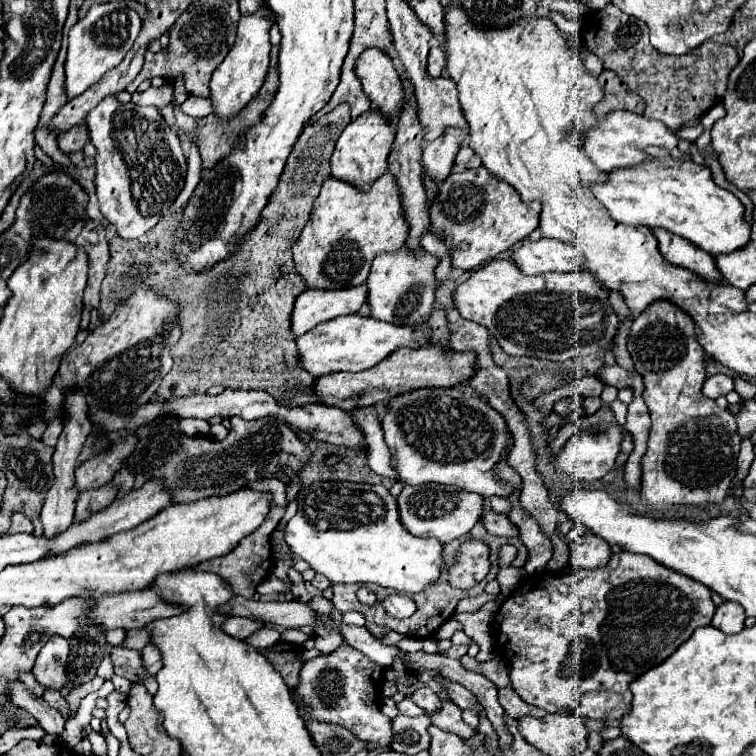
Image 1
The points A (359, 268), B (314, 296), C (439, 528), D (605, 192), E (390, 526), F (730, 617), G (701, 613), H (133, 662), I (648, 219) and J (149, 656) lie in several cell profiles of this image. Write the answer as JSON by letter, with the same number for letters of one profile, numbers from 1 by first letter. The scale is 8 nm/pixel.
{"A":1,"B":2,"C":3,"D":4,"E":5,"F":6,"G":7,"H":8,"I":4,"J":9}

